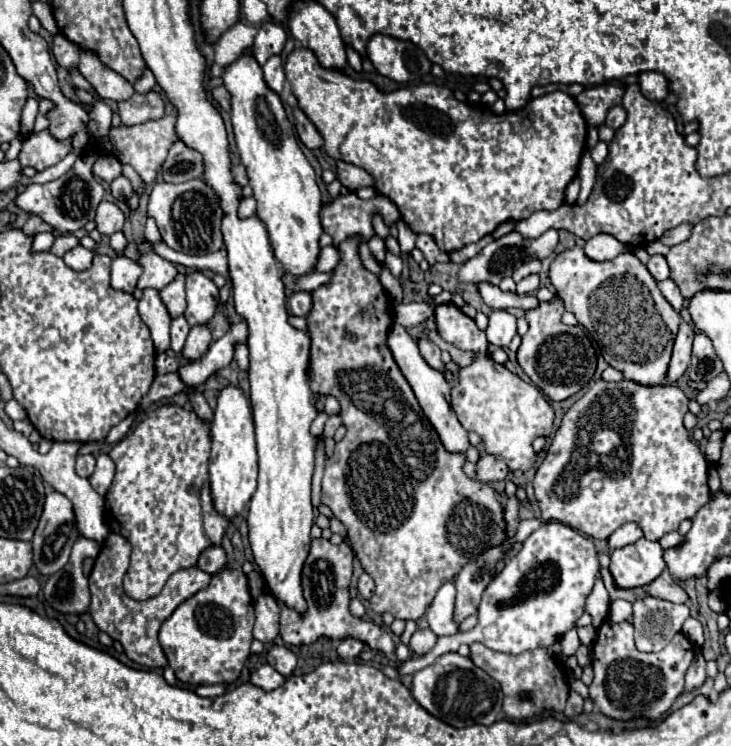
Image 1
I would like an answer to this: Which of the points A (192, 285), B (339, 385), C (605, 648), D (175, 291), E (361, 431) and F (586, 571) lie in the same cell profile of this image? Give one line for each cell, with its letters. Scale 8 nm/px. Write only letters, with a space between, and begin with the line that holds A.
A
B E
C
D
F

